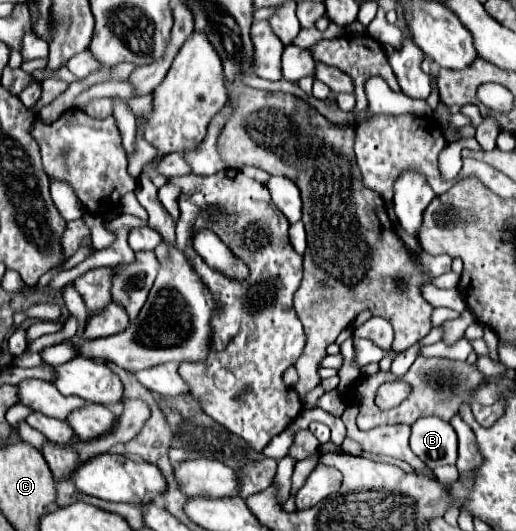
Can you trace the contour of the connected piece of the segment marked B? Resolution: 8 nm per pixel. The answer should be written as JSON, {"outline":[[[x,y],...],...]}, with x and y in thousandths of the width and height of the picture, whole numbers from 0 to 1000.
{"outline":[[[845,783],[814,787],[798,798],[795,844],[829,881],[884,874],[888,863],[888,829],[880,806]]]}

